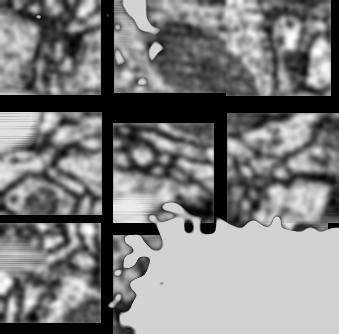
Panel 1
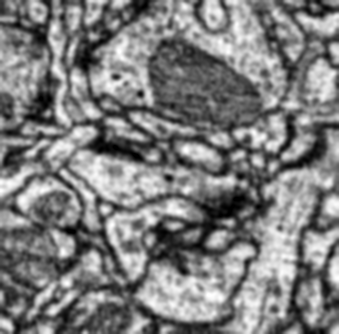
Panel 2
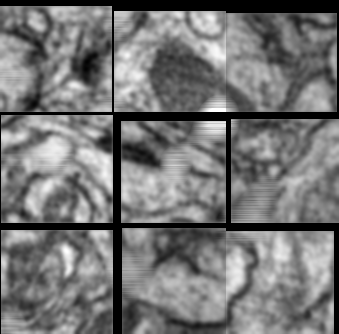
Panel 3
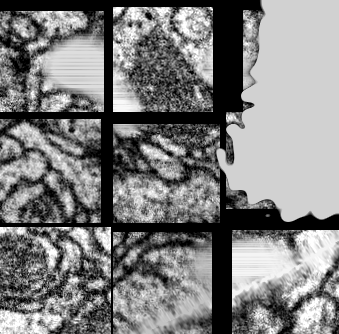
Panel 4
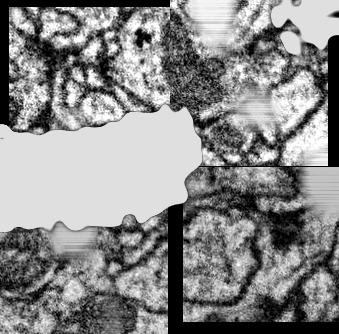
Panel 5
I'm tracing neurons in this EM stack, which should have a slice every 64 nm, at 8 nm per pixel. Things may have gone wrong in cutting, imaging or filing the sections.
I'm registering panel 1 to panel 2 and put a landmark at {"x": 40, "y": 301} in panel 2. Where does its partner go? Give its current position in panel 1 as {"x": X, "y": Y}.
{"x": 27, "y": 285}

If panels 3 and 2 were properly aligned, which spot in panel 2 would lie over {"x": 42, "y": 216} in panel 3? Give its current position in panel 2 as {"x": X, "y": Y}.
{"x": 33, "y": 208}

